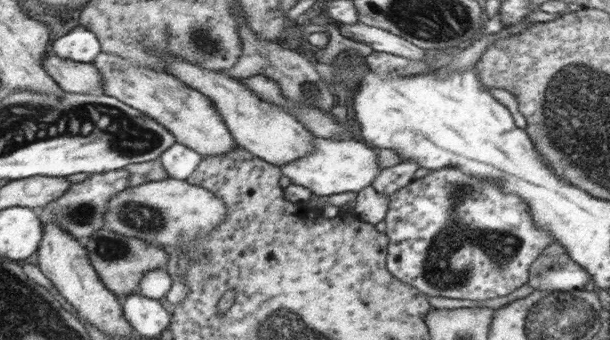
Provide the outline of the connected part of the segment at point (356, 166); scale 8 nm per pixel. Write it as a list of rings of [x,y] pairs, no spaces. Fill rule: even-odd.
[[[312,135],[313,150],[295,162],[281,166],[283,175],[291,184],[307,188],[311,195],[333,195],[345,192],[359,192],[372,186],[381,168],[377,161],[377,152],[365,145],[358,138],[339,141],[317,138]]]

